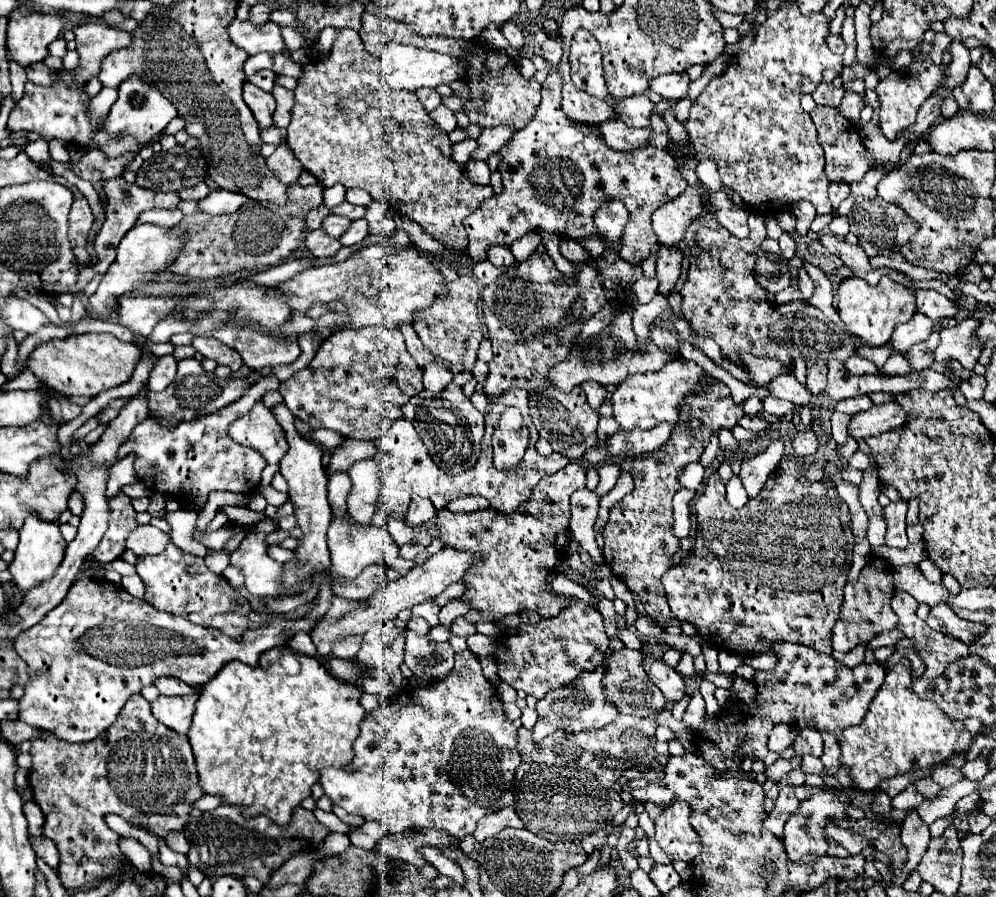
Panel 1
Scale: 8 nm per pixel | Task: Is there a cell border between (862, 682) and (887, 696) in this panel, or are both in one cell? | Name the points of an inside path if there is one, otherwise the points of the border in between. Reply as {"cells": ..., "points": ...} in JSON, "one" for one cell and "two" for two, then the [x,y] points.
{"cells":"two","points":[[840,741],[843,740],[843,732],[848,727],[859,725],[864,720],[871,702],[875,699],[882,683],[885,681],[887,670]]}

